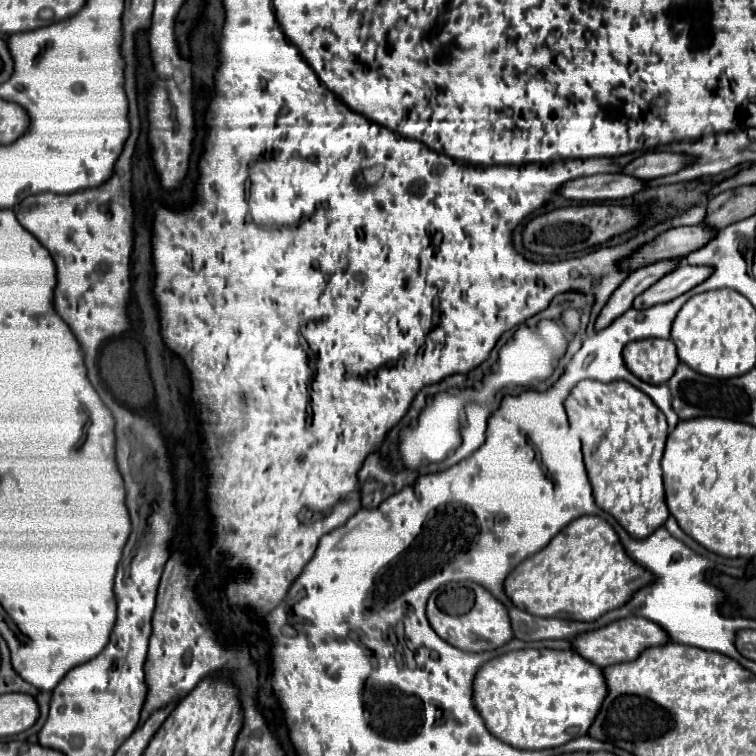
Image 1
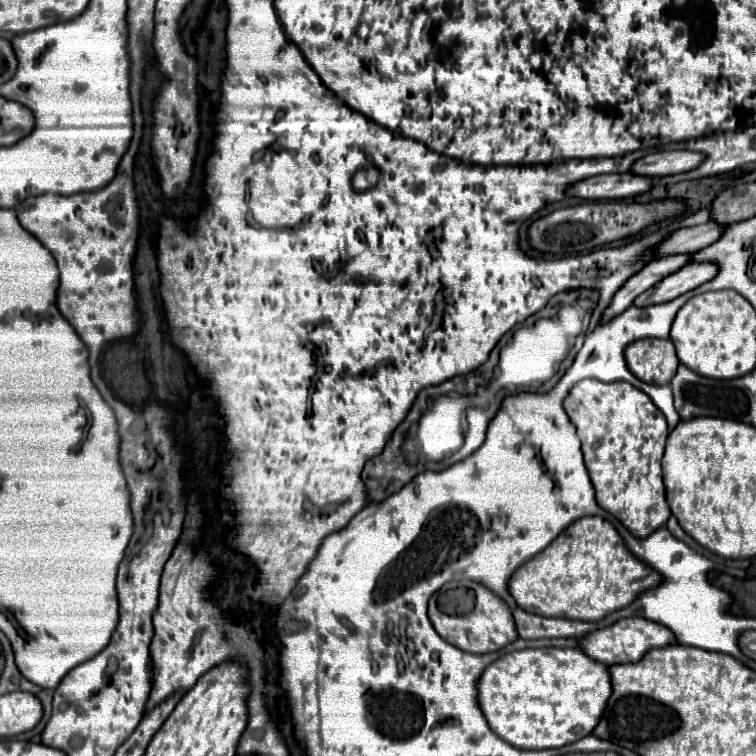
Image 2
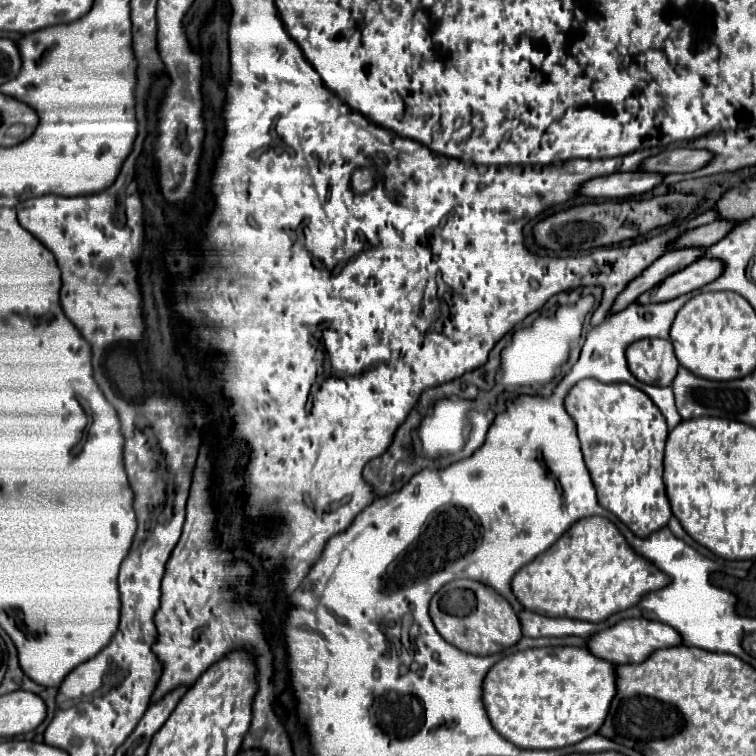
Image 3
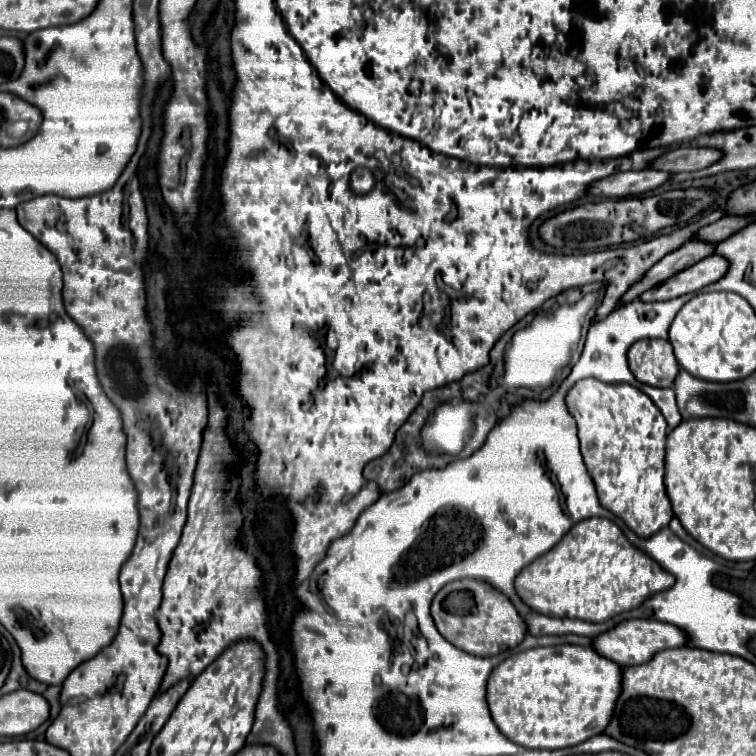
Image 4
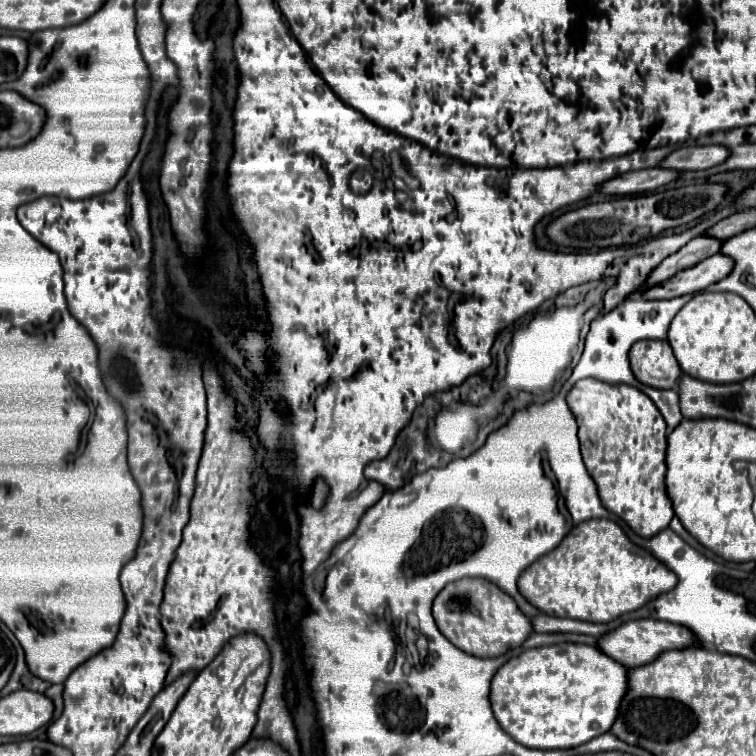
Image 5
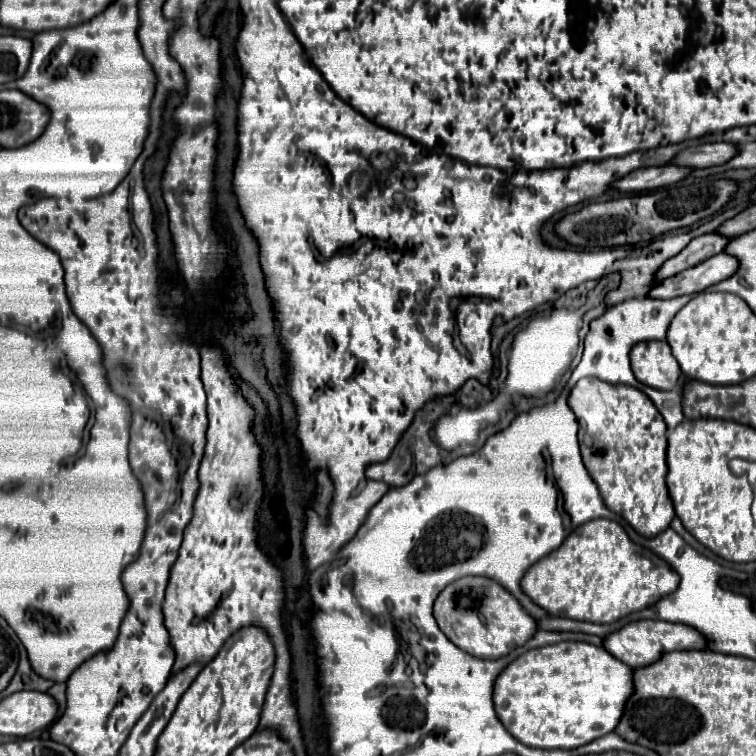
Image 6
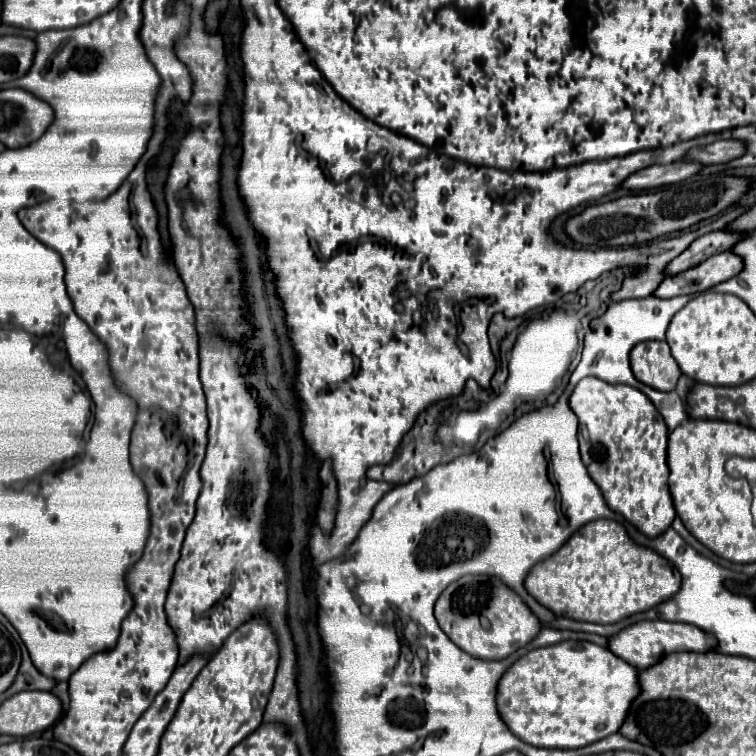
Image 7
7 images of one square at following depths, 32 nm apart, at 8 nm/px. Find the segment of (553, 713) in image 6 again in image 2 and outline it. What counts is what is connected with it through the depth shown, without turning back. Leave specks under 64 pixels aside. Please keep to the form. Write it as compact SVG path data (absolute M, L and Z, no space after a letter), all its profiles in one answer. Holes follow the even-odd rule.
M526 648L504 654L484 670L478 684L478 702L490 728L502 740L524 750L560 748L592 734L600 712L604 712L604 704L608 704L608 696L612 696L608 666L590 658L580 648Z

